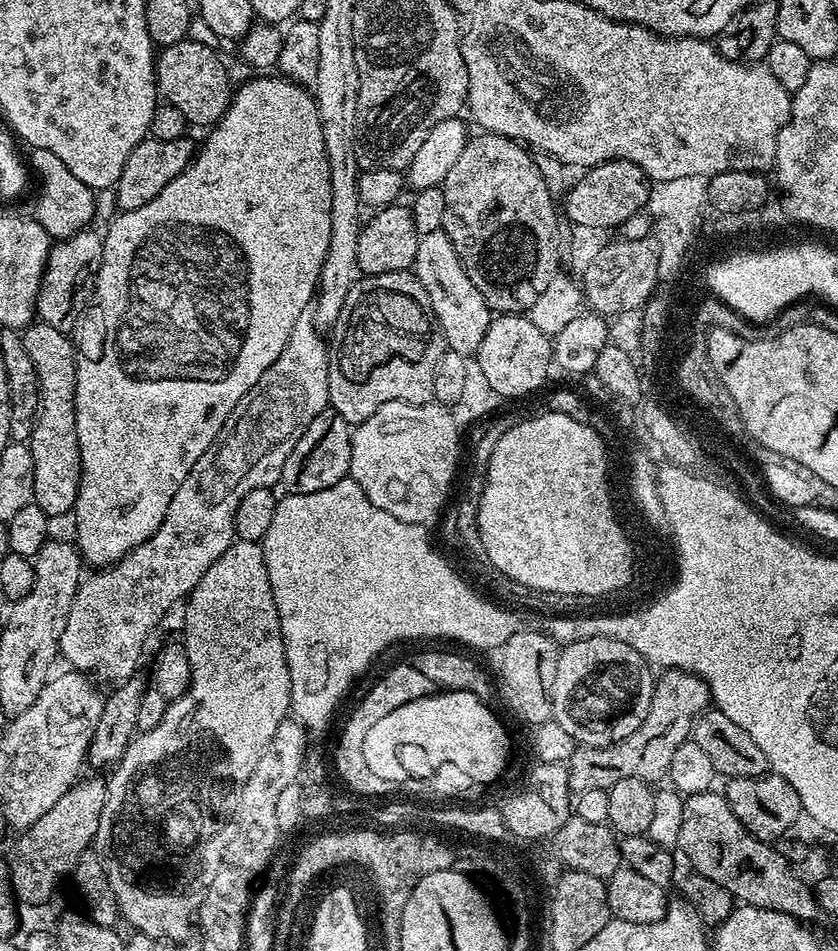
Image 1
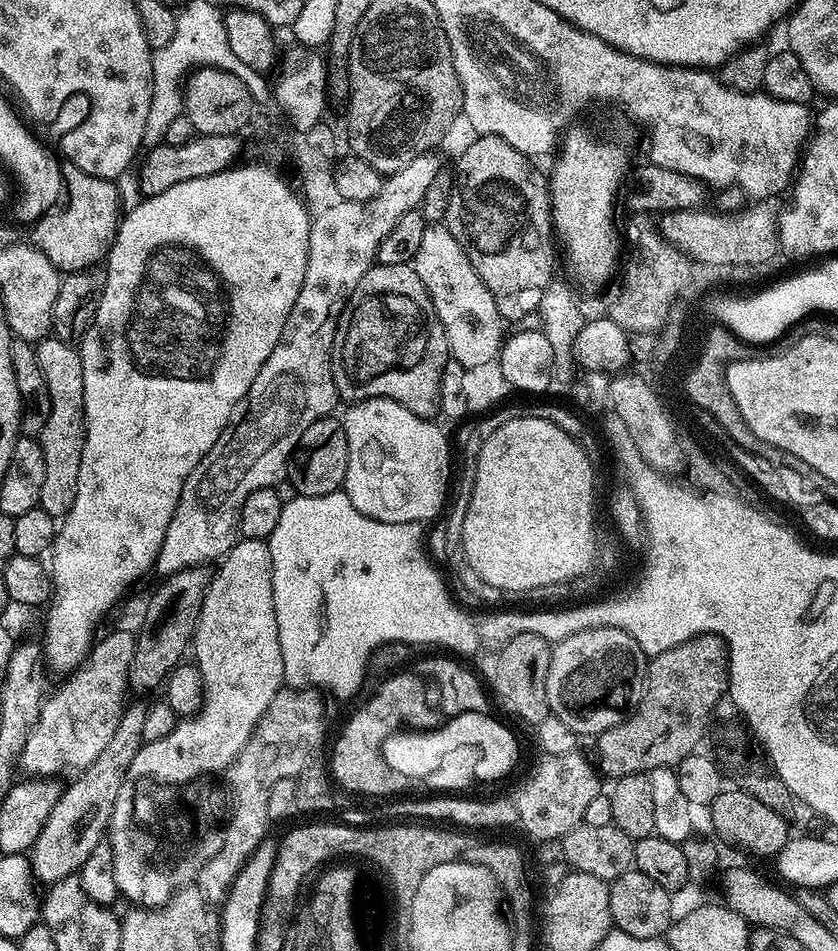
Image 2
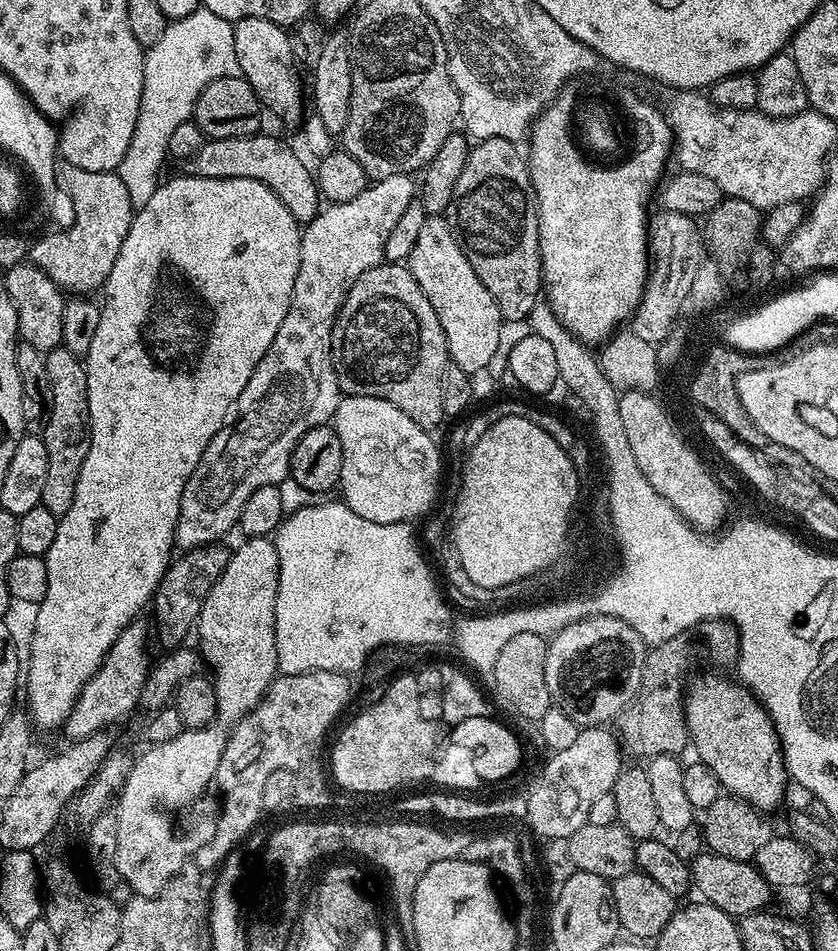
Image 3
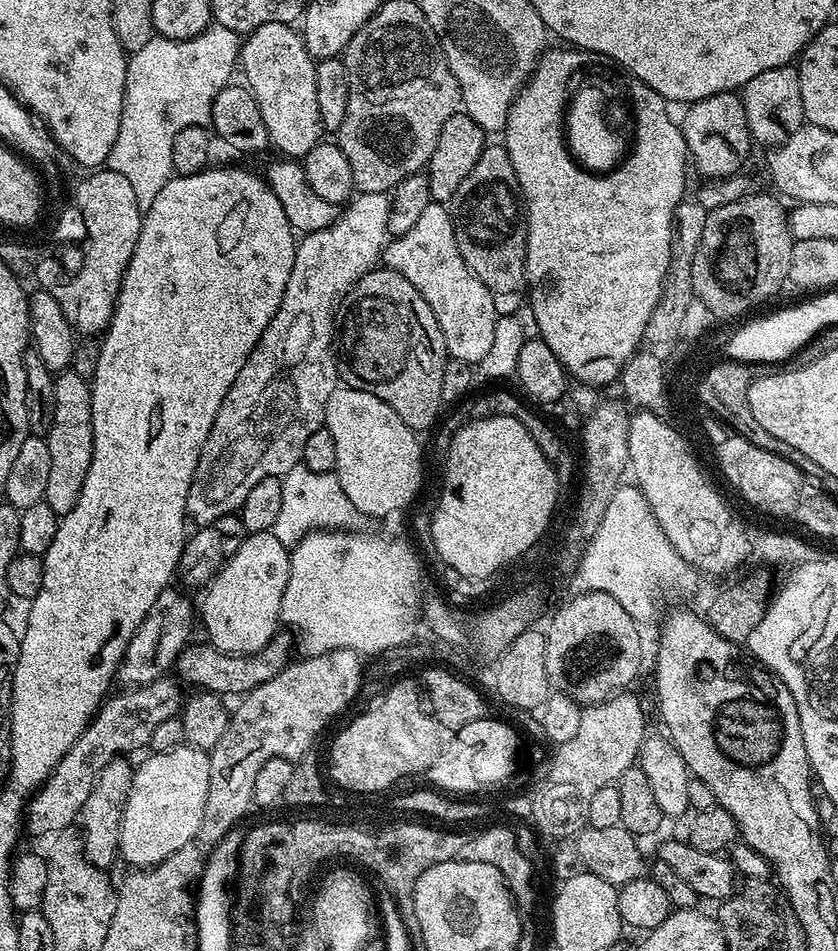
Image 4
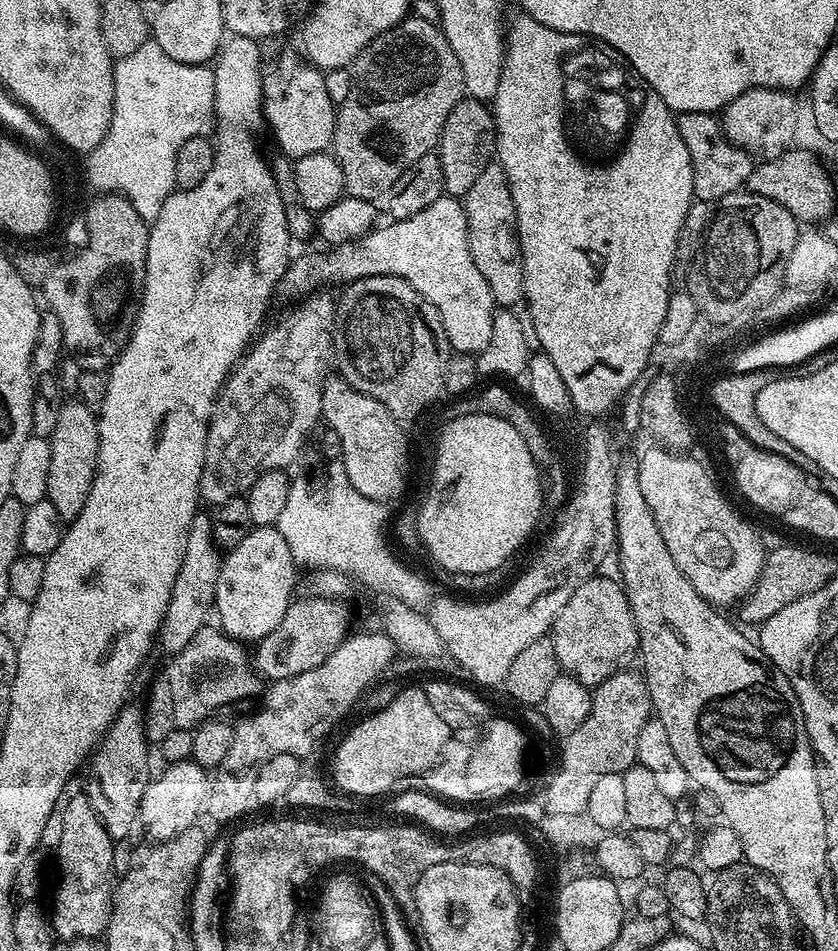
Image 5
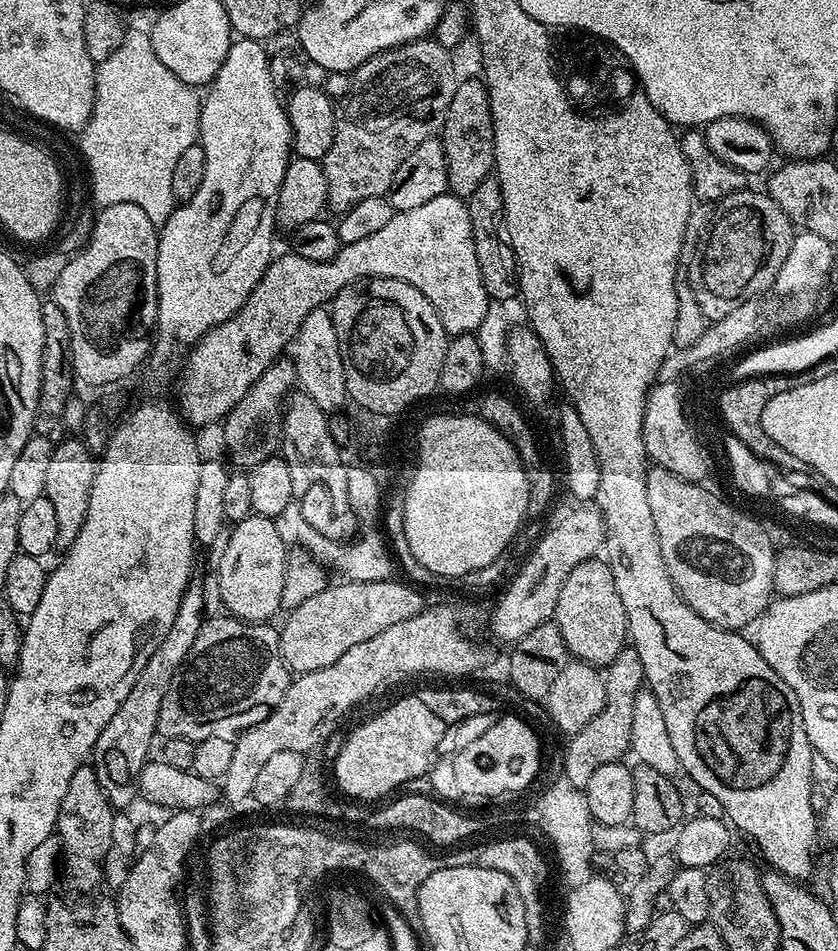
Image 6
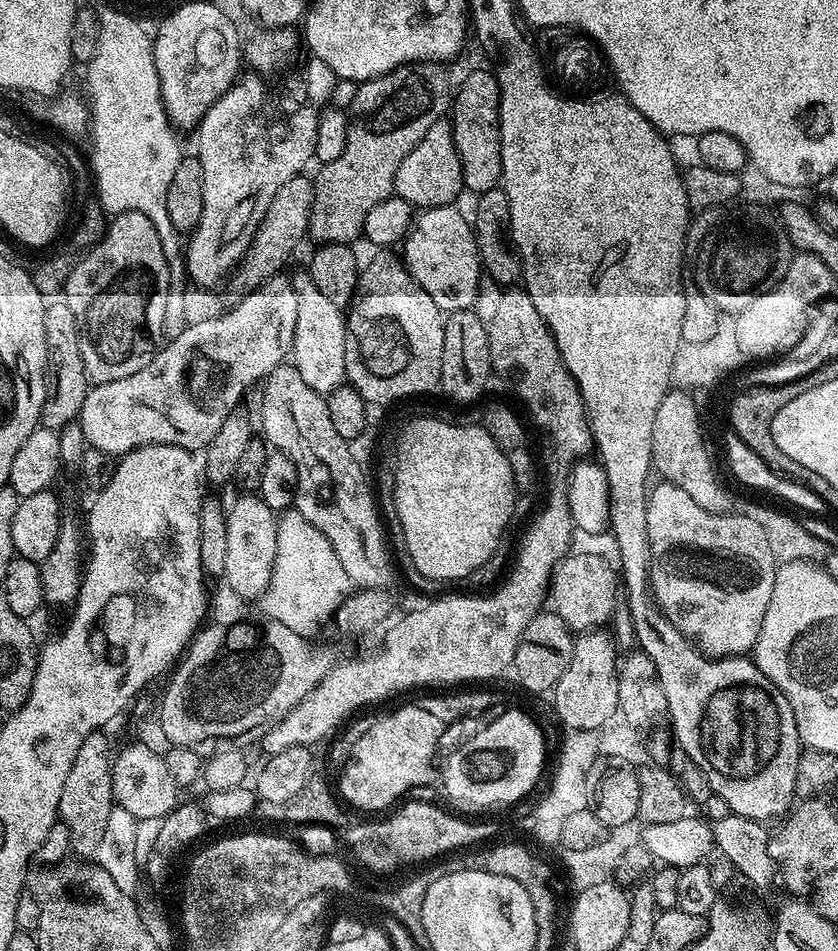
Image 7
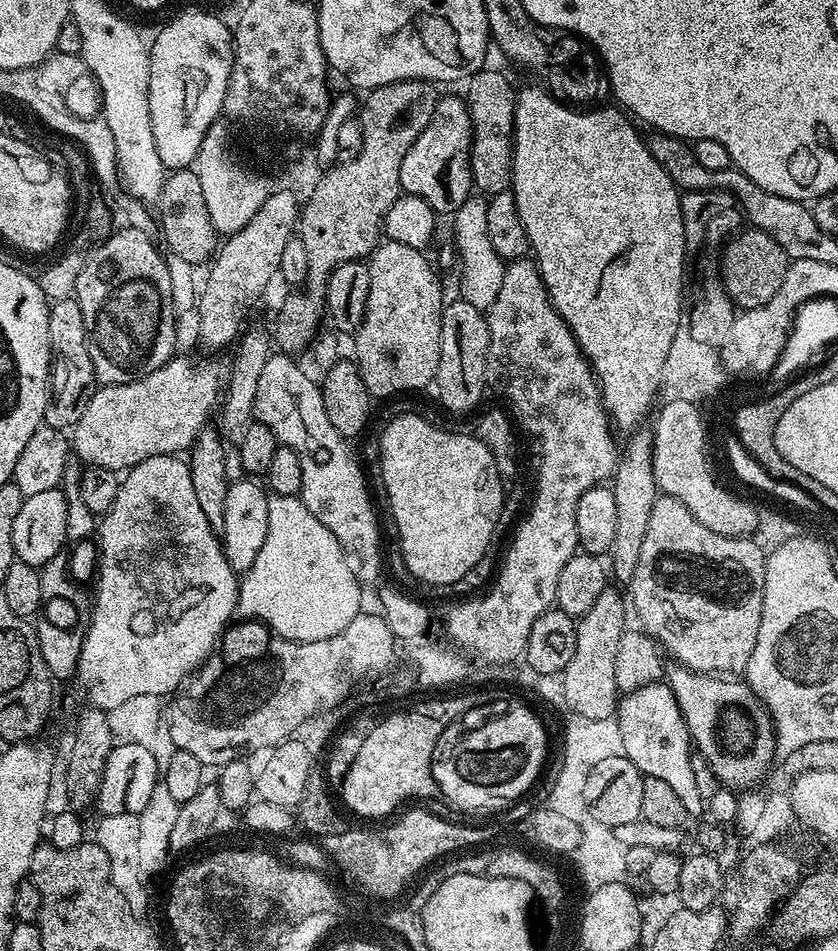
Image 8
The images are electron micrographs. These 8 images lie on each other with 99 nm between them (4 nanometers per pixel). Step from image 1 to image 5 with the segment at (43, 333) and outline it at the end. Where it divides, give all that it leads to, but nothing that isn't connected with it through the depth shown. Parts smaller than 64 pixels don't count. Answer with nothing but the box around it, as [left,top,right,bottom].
[46,398,100,522]

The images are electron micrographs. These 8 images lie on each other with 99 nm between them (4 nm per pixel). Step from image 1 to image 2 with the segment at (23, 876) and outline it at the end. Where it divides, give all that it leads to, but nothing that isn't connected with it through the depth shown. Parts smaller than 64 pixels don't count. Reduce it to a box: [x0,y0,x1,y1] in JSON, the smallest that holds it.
[28,703,148,886]

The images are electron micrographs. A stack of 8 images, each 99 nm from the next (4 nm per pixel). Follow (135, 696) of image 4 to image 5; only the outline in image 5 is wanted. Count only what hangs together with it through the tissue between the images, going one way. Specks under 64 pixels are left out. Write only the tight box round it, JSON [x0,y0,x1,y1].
[143,626,262,742]

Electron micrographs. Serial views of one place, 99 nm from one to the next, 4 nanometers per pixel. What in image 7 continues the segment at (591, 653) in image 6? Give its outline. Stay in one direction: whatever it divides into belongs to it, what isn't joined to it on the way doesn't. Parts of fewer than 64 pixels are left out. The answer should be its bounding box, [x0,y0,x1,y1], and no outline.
[550,552,618,633]

